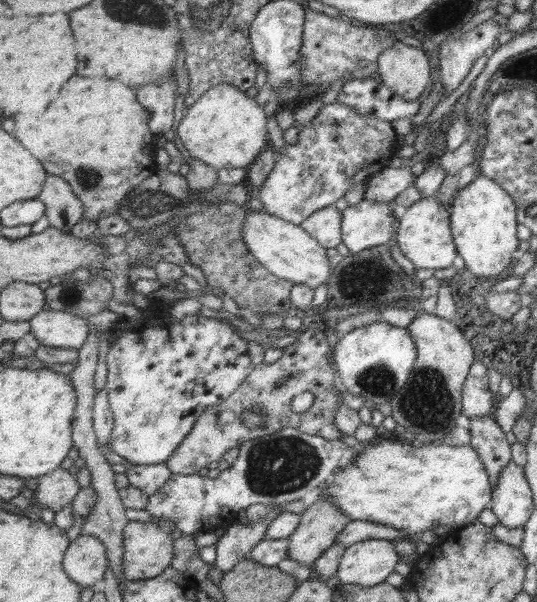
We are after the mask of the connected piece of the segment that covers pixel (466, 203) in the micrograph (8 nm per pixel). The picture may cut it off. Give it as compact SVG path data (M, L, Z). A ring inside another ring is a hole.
M480 174L470 185L457 190L451 199L450 231L456 252L465 261L466 270L495 283L514 262L512 252L518 250L516 207L510 197L494 180Z

